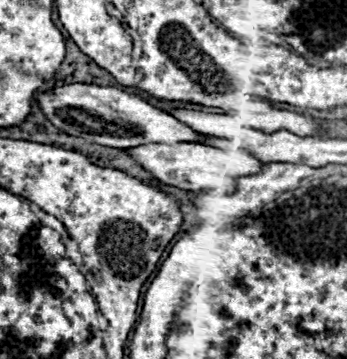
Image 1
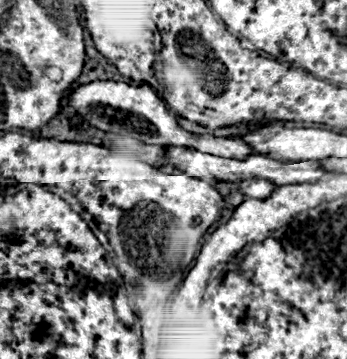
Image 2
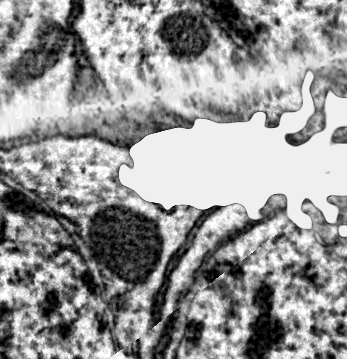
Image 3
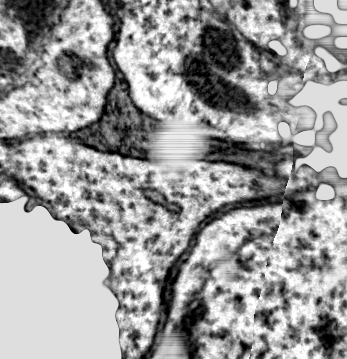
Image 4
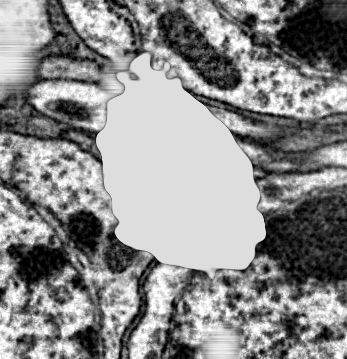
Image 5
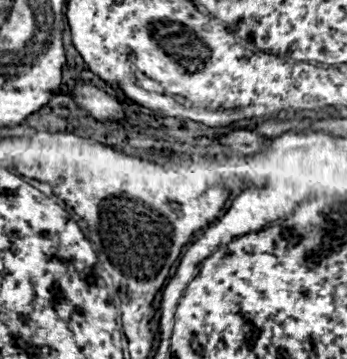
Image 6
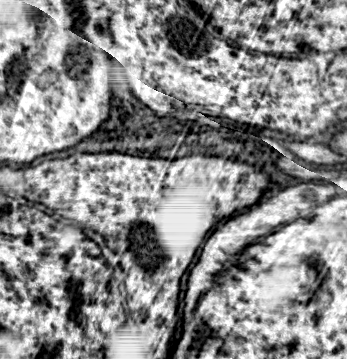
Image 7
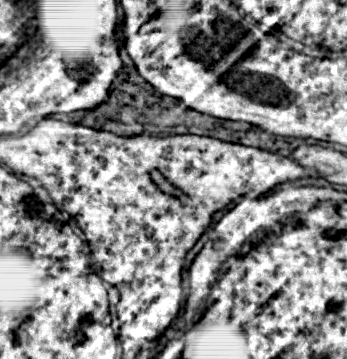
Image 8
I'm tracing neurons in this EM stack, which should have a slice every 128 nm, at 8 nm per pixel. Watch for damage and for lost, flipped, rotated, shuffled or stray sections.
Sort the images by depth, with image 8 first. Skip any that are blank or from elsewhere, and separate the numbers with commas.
8, 4, 7, 3, 6, 2, 1, 5

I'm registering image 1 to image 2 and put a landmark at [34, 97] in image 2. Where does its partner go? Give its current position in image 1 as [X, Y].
[18, 101]

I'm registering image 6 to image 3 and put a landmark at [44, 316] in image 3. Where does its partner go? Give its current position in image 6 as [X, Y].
[48, 304]

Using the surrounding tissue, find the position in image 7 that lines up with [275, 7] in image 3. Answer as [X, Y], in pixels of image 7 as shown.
[258, 3]

